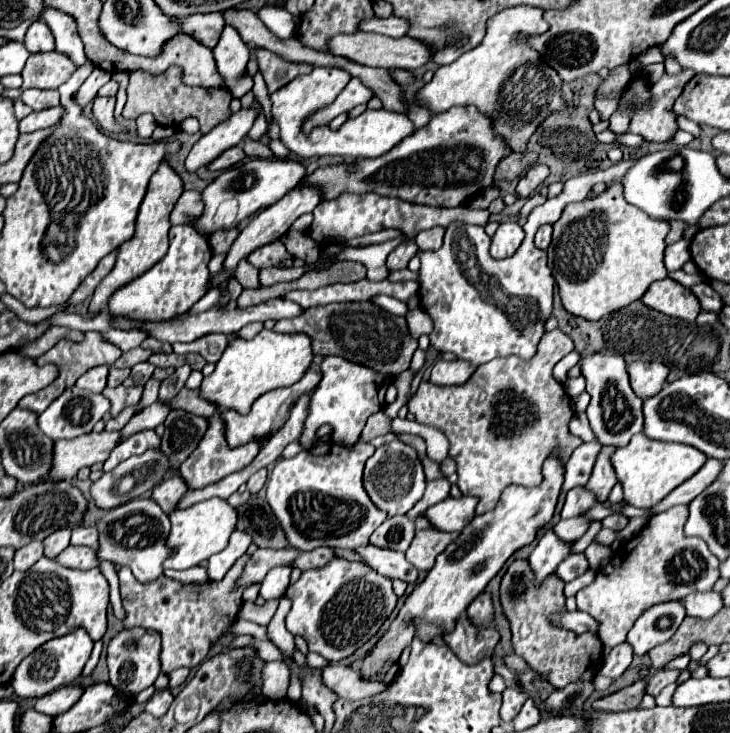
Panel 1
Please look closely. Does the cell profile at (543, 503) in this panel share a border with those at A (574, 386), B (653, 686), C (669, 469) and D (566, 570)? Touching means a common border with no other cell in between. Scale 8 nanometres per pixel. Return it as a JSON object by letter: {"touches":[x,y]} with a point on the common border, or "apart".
{"A":"apart","B":"apart","C":"apart","D":"apart"}

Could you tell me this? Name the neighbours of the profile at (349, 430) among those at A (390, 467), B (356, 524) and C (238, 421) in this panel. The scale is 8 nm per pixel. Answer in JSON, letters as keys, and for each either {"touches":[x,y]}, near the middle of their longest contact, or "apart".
{"A":"apart","B":{"touches":[344,445]},"C":{"touches":[319,381]}}

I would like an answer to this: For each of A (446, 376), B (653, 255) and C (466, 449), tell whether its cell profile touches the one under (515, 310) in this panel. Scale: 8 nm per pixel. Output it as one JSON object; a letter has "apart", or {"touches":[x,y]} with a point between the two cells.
{"A":{"touches":[467,361]},"B":{"touches":[550,268]},"C":{"touches":[514,354]}}

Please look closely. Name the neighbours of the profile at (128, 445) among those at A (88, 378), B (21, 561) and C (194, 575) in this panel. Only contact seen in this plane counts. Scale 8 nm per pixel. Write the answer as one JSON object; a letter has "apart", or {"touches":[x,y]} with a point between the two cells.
{"A":"apart","B":"apart","C":"apart"}

